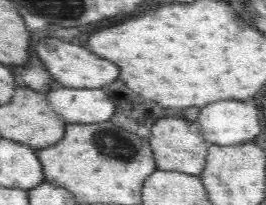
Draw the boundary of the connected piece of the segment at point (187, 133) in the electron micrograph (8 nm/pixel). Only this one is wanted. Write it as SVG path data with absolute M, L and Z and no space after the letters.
M173 116L157 119L151 128L148 141L153 151L157 169L184 172L193 176L198 176L203 172L211 144L206 141L198 123L192 116L191 118L185 118L185 120L173 118Z

